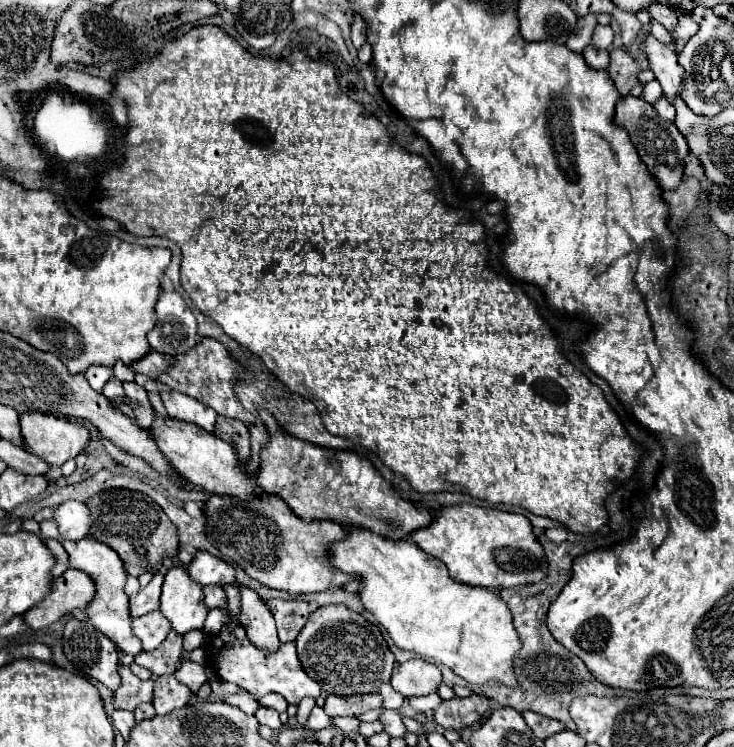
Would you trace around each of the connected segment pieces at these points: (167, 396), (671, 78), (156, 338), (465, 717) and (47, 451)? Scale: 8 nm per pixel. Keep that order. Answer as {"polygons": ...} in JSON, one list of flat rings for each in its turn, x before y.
{"polygons":[[[177,391,161,393,161,399,165,403,165,409,167,409,169,417,173,417,177,421,195,423,195,425,203,427,205,431,213,431,215,429,217,413,213,409,205,407,203,403,199,403,197,399,185,397,185,395,177,393]],[[647,37,643,41,643,51,649,57,651,71,655,73,657,81,661,83,665,97,671,103,675,103,675,99,681,97,683,83,687,79,685,69,677,63,677,55,669,47,659,43,655,37]],[[161,291,157,301,157,325,149,333,149,345,163,355,181,355,197,345,197,319,175,291]],[[471,695,467,699,453,697,449,701,443,701,435,709,435,723,439,723,445,729,467,729,477,725,489,709,489,701,485,695]],[[27,411,27,413,21,413,21,437,23,437,23,443,25,447,45,459,49,465,57,465,61,467,67,459,73,459,77,457,87,441,89,441,89,429,75,423,75,421,67,421,67,419,59,419,55,415,45,415,45,413,39,413,39,411]]]}

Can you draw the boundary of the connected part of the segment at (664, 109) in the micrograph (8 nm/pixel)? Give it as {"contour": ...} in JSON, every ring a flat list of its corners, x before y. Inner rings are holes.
{"contour":[[663,97,661,101,657,101,657,105,653,105,657,109,657,113,665,119,665,121,675,121,675,107]]}

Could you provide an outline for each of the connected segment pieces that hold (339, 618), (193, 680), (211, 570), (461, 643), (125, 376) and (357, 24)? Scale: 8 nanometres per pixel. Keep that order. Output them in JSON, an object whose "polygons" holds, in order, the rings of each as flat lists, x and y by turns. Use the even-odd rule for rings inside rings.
{"polygons":[[[325,605,311,613,295,645,305,673,315,679,325,693,377,693,379,685,391,679,395,665,395,655,387,647,377,625,345,605]],[[187,661,183,663,175,673,175,679,185,683,191,691,197,691,203,683,209,681,209,675,207,675,207,669,201,665,201,663,193,663,193,661]],[[197,551,191,563,187,565,187,571,189,571,189,577,203,587,213,583,227,585,235,581,235,569,229,563,211,555,209,551]],[[347,529,347,539,341,543,333,543,329,547,329,555,331,563,337,569,341,567,341,571,353,573,361,579,363,587,359,595,365,609,371,611,375,619,389,631,397,647,413,651,427,659,435,659,473,685,497,681,511,689,519,687,513,671,513,659,521,651,521,639,513,627,509,607,491,589,473,589,471,585,461,585,459,581,453,581,447,567,435,557,421,551,411,539,385,541,383,537,373,535,367,529]],[[117,361,117,365,113,367,113,373,115,373,115,377,117,377,121,383,125,383,125,381,133,381,133,377,135,377,133,369,131,369,129,365,121,363,121,361]],[[355,15,355,21,351,23,351,41,355,49,361,49,365,43,365,21,359,15]]]}

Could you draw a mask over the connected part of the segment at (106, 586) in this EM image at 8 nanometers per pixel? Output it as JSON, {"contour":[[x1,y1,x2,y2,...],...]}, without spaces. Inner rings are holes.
{"contour":[[61,539,59,543,69,553,71,567,85,571,95,583,95,595,93,595,91,603,85,607,85,615,91,621,91,625,97,627,103,635,107,635,117,645,117,649,121,653,137,655,143,647,141,647,141,641,137,641,137,637,133,637,133,631,131,631,129,597,125,593,127,571,123,569,123,561,119,559,119,555,111,547,107,547,105,543,97,543,93,539,79,539,79,541]]}

